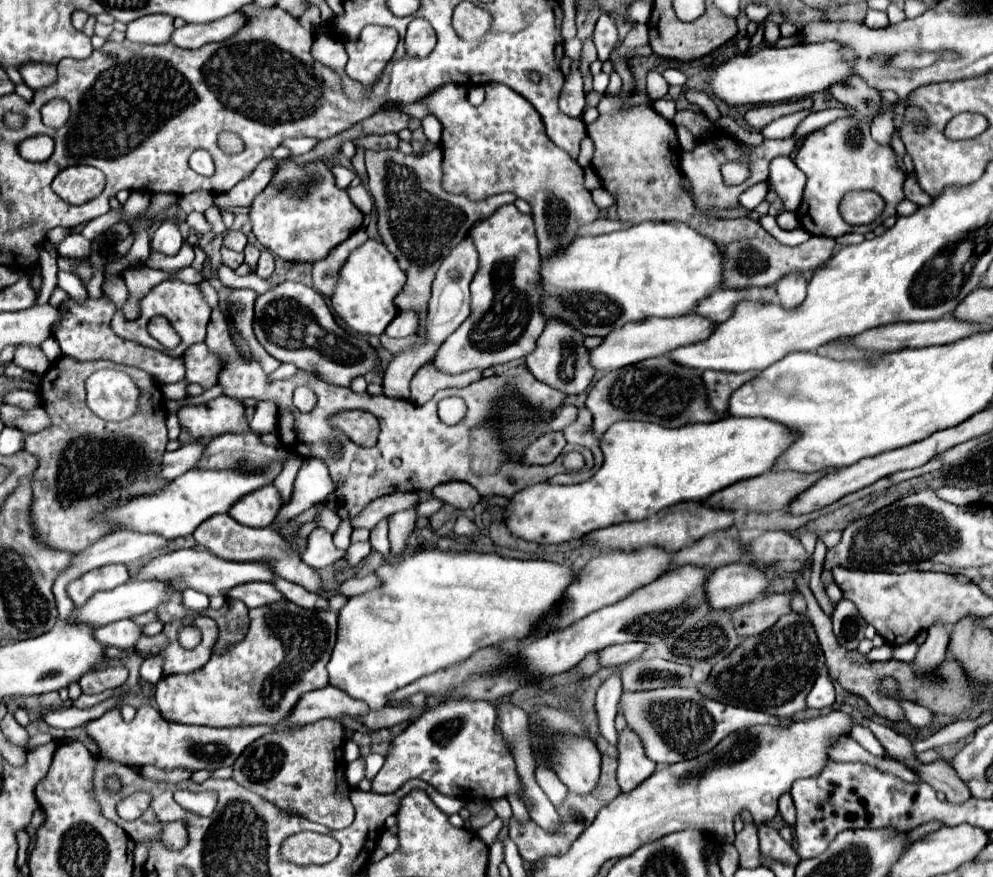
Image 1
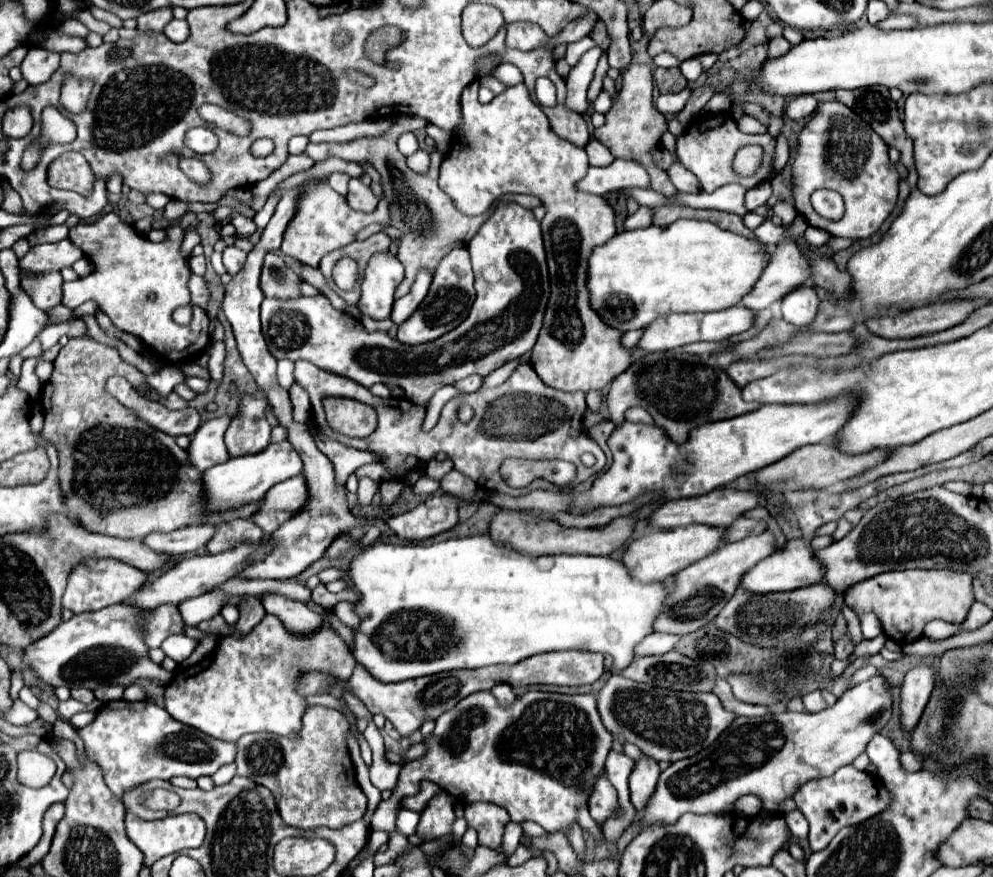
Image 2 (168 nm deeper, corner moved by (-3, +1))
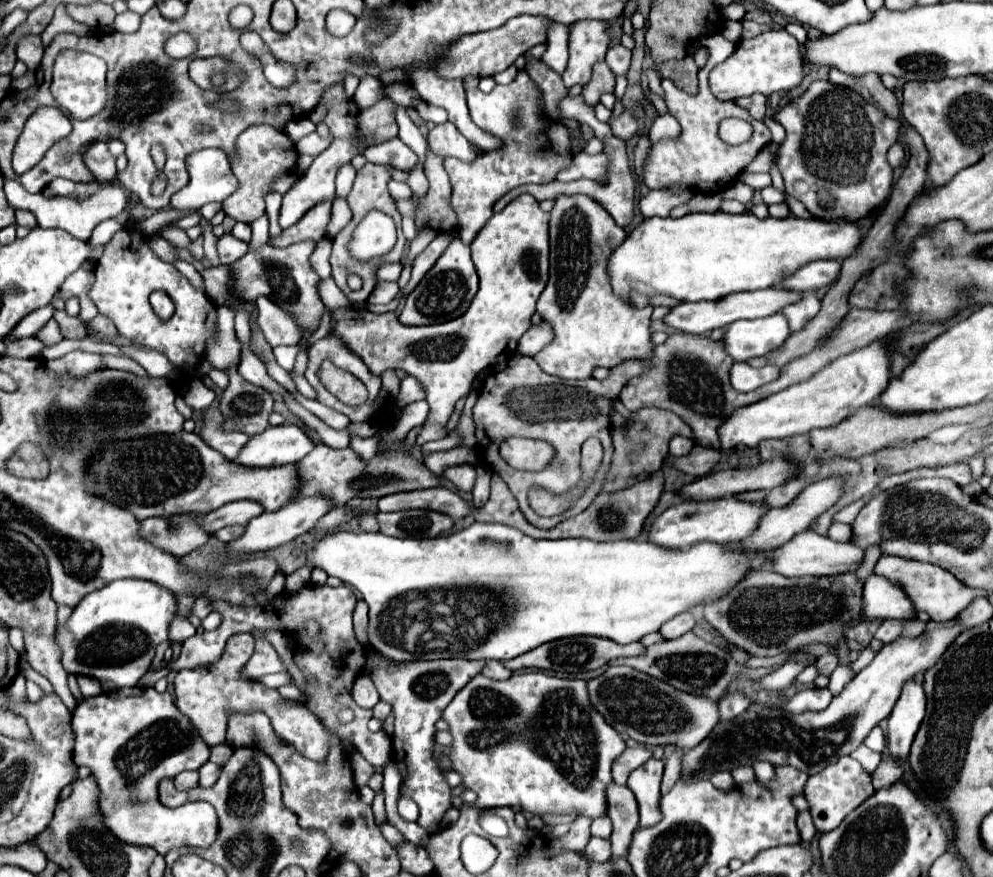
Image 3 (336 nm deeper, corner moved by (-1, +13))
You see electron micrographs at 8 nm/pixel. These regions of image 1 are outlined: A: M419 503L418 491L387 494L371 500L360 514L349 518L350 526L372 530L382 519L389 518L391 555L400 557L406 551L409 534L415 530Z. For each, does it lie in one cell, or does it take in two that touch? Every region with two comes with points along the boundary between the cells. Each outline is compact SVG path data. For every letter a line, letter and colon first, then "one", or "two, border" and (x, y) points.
A: two, border (416, 505), (394, 512), (388, 517)

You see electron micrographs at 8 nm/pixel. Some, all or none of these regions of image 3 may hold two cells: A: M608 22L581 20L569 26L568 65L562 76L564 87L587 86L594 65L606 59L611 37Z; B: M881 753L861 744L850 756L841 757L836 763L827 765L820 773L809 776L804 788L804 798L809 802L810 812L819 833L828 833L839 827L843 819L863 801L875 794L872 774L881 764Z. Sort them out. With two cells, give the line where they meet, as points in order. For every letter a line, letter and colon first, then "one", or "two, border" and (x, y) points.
A: one
B: two, border (850, 756), (861, 765), (871, 774)

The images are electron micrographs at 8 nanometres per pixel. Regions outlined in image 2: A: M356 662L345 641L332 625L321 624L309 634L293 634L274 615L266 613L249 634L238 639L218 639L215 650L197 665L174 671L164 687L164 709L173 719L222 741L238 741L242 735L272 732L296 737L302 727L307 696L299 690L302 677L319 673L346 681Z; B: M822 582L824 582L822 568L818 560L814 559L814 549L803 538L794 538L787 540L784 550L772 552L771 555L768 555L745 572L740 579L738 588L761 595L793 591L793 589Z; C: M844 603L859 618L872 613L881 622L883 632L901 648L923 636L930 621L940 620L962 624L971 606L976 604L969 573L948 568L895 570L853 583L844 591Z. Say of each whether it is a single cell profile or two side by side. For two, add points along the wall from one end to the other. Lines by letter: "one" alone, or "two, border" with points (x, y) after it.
A: one
B: one
C: one

